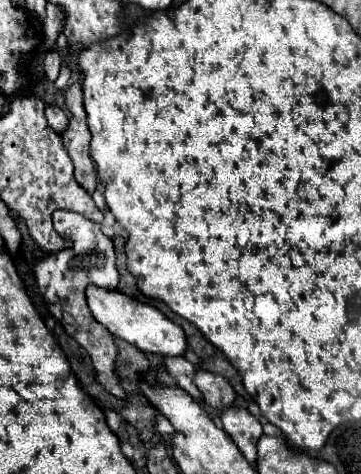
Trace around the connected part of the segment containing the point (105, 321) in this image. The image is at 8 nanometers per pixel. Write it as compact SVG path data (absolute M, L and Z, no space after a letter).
M89 286L87 290L87 302L93 318L103 324L113 336L129 342L131 346L139 348L147 354L159 354L159 356L185 356L187 352L187 338L185 332L173 324L169 318L165 318L155 306L143 304L127 294L113 294L111 290L101 290L97 286Z

